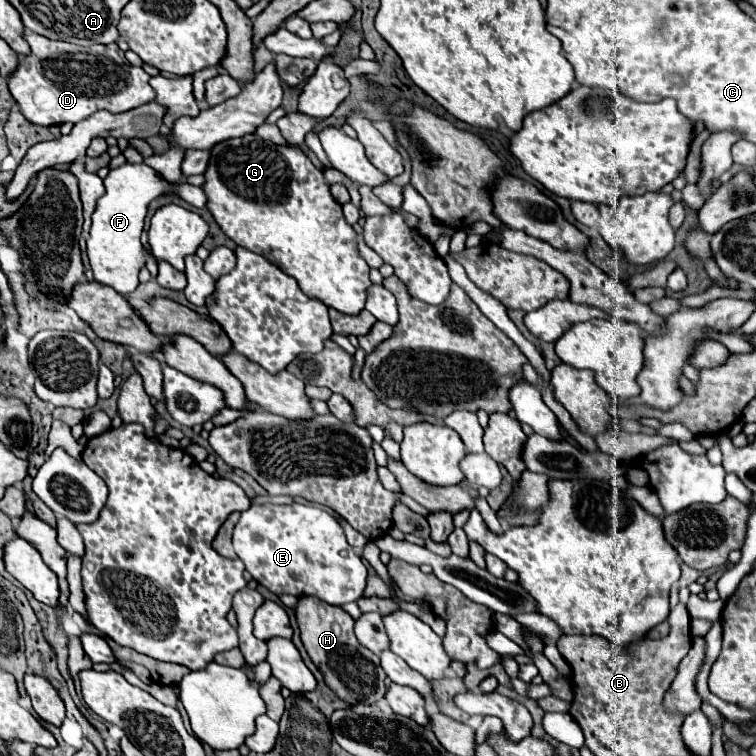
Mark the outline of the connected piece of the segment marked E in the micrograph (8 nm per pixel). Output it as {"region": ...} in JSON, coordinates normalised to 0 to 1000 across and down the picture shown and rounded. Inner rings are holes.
{"region":[[[331,668],[320,676],[317,689],[310,697],[310,729],[323,742],[325,755],[352,779],[365,787],[415,787],[437,800],[455,800],[479,790],[484,776],[484,750],[479,739],[460,721],[450,692],[418,668]]]}

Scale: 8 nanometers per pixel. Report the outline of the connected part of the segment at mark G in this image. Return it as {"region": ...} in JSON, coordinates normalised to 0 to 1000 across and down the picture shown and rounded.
{"region":[[[328,176],[325,181],[312,181],[294,187],[294,192],[283,192],[283,197],[278,197],[278,218],[270,234],[272,239],[267,250],[275,261],[272,274],[283,284],[291,303],[312,324],[344,335],[357,348],[373,353],[376,361],[394,372],[405,390],[423,396],[429,403],[460,417],[471,417],[481,409],[484,382],[492,372],[487,366],[489,353],[474,335],[474,311],[455,292],[452,271],[439,261],[437,245],[426,237],[426,226],[418,224],[399,200],[365,192],[339,181],[339,176]]]}

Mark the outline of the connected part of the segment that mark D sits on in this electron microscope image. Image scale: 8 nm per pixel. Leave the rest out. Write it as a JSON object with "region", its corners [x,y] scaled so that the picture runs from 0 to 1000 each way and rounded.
{"region":[[[34,41],[32,49],[40,57],[42,70],[26,81],[24,91],[13,99],[11,115],[32,155],[48,165],[82,165],[87,160],[103,163],[132,144],[161,149],[198,136],[206,128],[196,110],[198,99],[188,89],[172,86],[153,57],[106,62],[69,54],[40,41]]]}

